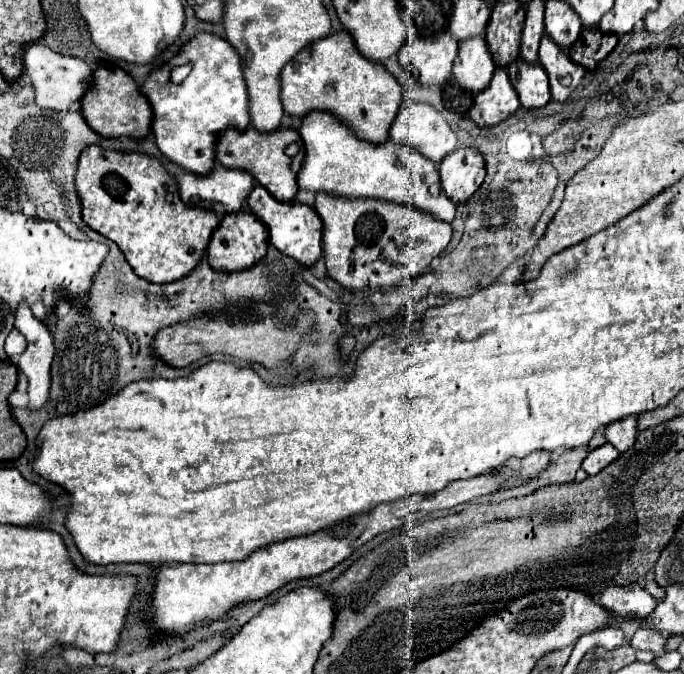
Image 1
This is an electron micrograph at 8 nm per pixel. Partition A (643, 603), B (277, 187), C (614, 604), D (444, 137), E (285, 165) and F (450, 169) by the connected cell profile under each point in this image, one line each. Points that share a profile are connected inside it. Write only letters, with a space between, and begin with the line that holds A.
A C
B E
D
F

